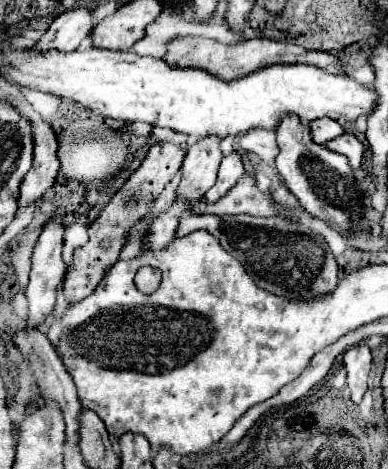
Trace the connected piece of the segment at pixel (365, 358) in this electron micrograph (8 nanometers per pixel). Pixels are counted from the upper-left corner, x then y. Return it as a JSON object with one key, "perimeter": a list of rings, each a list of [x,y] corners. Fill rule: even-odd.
{"perimeter":[[[356,344],[344,354],[344,366],[348,370],[348,388],[354,404],[360,404],[368,388],[368,372],[372,366],[372,354],[366,344]]]}

